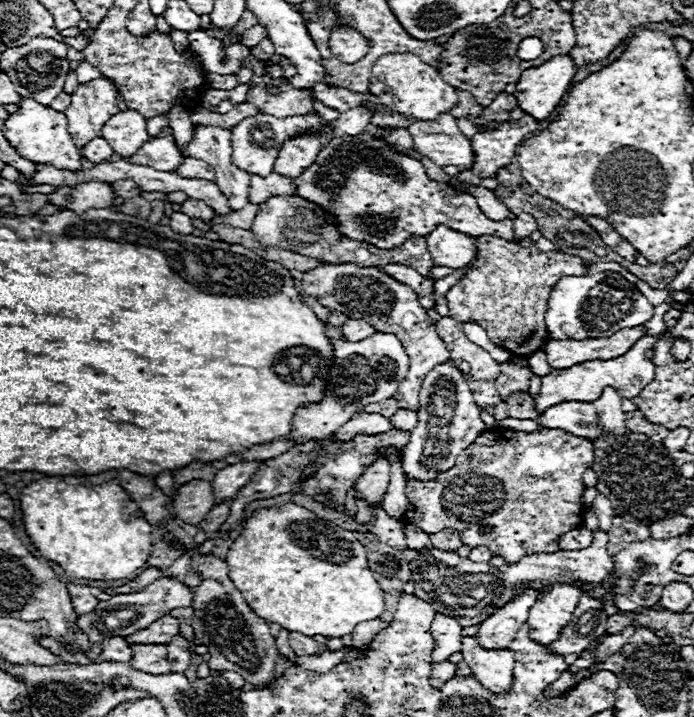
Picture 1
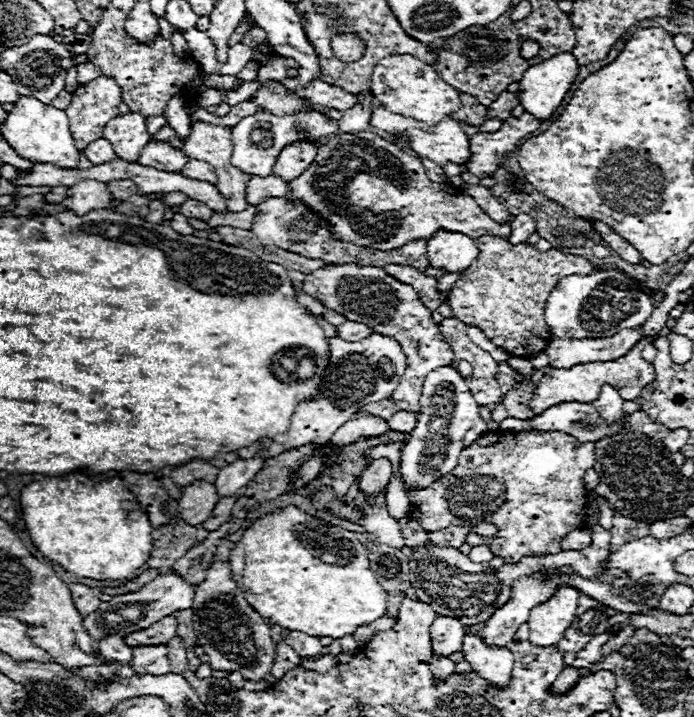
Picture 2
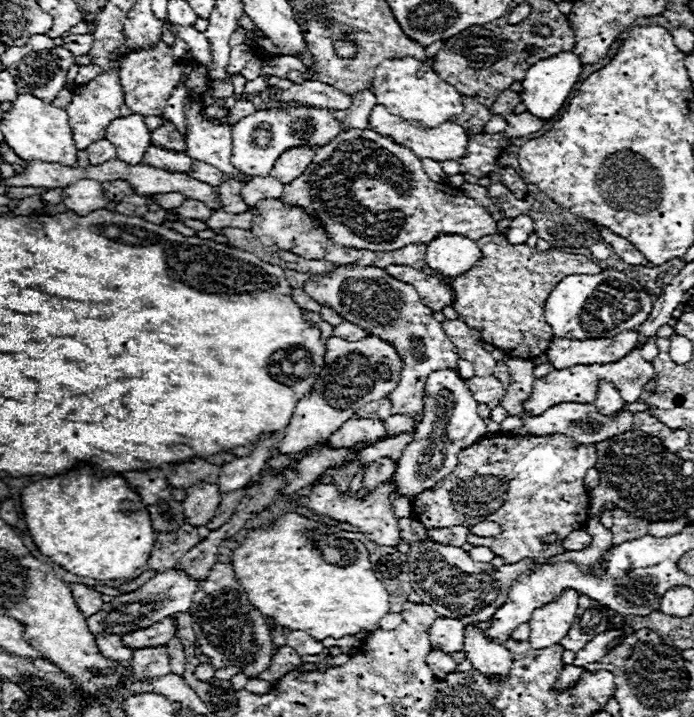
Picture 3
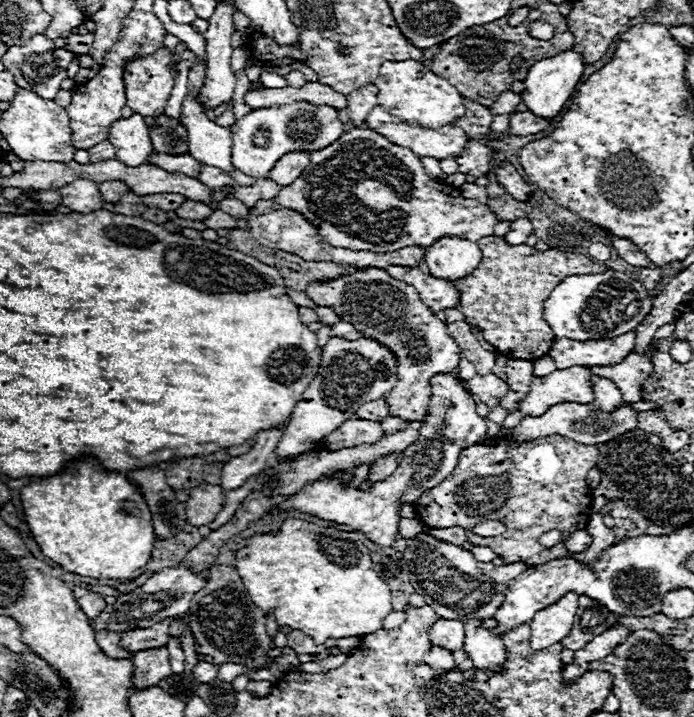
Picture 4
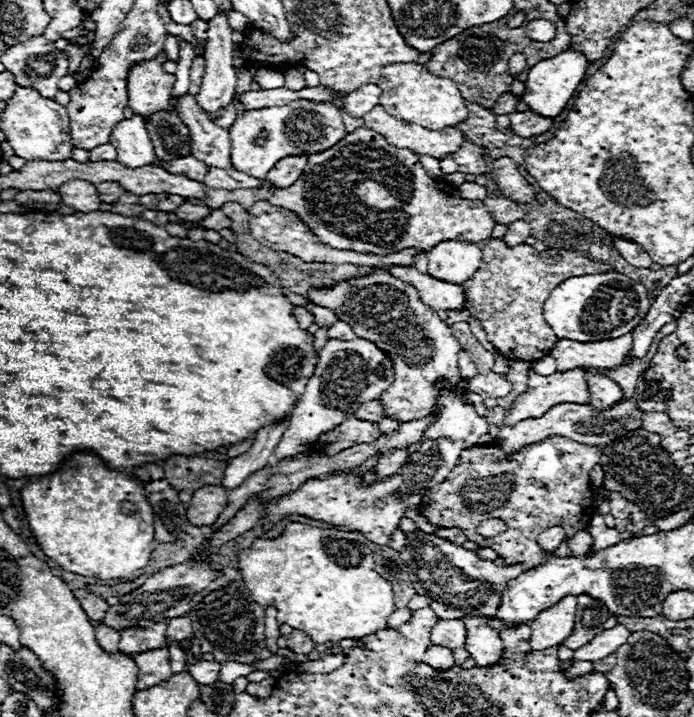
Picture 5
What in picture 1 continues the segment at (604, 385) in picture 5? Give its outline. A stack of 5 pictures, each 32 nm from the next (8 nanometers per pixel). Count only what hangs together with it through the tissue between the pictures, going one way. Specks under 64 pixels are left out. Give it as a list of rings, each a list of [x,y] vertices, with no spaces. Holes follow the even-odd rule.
[[[606,386],[606,390],[602,390],[600,398],[594,400],[596,406],[596,414],[598,420],[602,424],[602,430],[606,434],[626,434],[626,422],[624,422],[624,412],[622,412],[622,398],[618,396],[618,392],[610,386]]]

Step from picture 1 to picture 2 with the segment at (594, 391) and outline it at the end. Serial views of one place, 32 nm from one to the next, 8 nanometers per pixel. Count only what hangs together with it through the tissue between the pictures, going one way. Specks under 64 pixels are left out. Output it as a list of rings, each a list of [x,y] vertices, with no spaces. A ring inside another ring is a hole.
[[[652,338],[640,340],[624,358],[618,358],[614,362],[590,362],[590,364],[576,364],[564,370],[552,370],[550,374],[542,376],[528,406],[534,410],[534,414],[542,414],[546,408],[560,402],[594,402],[600,394],[602,384],[612,384],[622,394],[624,400],[636,400],[642,388],[654,380],[652,362],[646,362],[640,354],[648,342],[652,342]]]

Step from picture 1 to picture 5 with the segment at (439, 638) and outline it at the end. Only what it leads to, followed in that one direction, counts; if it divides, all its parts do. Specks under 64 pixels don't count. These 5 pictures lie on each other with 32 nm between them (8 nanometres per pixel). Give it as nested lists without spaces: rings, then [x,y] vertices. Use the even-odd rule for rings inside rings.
[[[438,620],[434,626],[434,632],[430,636],[432,644],[444,646],[444,648],[464,648],[466,646],[466,628],[462,620]]]

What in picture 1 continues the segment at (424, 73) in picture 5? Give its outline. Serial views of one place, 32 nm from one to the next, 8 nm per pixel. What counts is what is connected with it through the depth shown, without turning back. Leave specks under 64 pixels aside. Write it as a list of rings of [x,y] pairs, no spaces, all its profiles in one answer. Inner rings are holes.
[[[388,54],[382,56],[374,68],[372,68],[372,78],[370,78],[370,92],[382,102],[388,110],[412,116],[416,120],[436,120],[440,114],[450,112],[454,106],[458,106],[458,94],[456,88],[446,84],[438,70],[424,64],[418,56],[414,54]]]

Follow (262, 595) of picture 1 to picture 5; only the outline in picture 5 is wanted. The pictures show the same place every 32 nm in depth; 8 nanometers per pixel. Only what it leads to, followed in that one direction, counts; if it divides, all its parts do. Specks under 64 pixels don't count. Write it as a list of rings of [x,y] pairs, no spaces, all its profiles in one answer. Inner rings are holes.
[[[288,522],[282,536],[274,540],[256,540],[248,550],[240,552],[240,574],[254,598],[262,608],[276,604],[278,622],[296,630],[304,630],[316,644],[340,642],[344,638],[362,638],[378,630],[388,628],[388,616],[396,610],[392,584],[382,578],[372,566],[376,566],[372,550],[360,544],[358,532],[320,530],[298,522]]]

